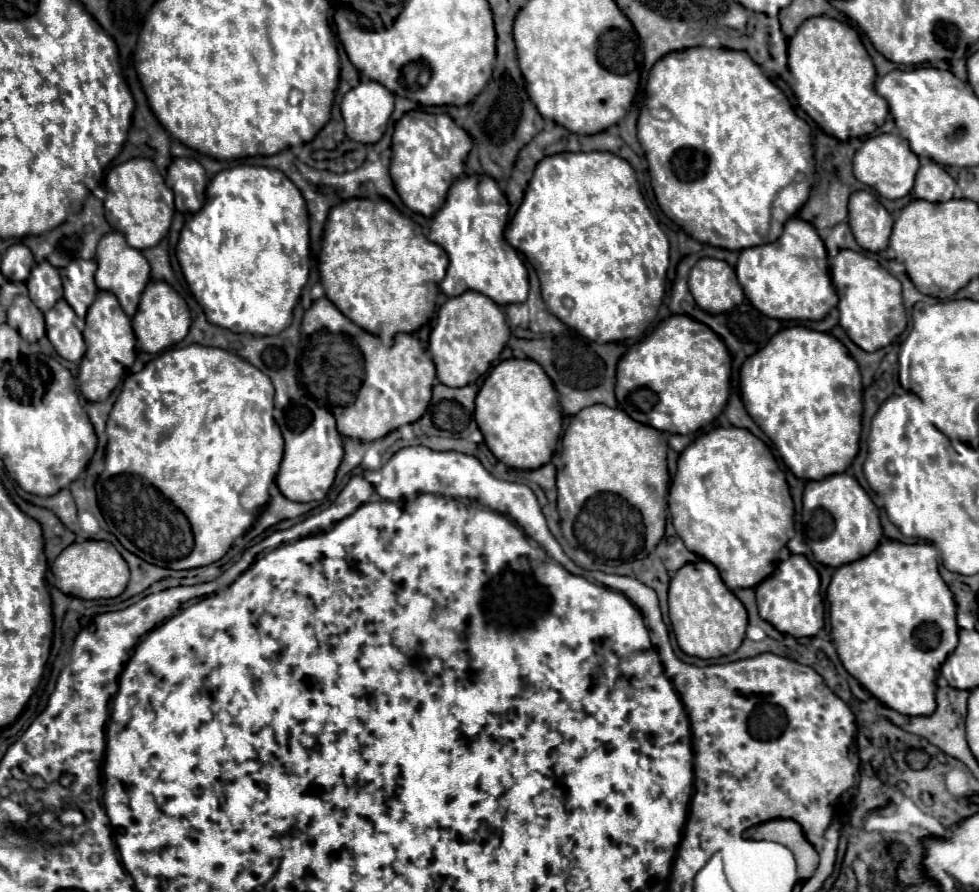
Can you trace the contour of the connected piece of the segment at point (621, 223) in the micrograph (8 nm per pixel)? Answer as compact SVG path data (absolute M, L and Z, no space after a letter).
M601 151L545 157L535 167L523 203L511 219L505 237L535 267L547 309L592 342L639 337L657 315L665 294L669 241L639 191L633 167L625 159Z

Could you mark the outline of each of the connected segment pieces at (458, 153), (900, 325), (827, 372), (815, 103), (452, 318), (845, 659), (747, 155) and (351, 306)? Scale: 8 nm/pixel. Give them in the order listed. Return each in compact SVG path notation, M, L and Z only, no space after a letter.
M409 111L395 123L393 145L391 145L391 179L401 201L415 213L433 217L447 195L447 189L455 179L463 175L463 165L471 149L469 135L455 125L455 121L441 113Z
M843 249L837 257L831 259L831 279L839 295L839 323L851 341L855 341L855 345L859 345L863 351L877 351L905 331L907 315L901 297L901 283L877 261L863 253Z
M787 327L775 333L771 341L751 355L739 371L741 399L753 421L763 427L763 433L773 441L783 463L799 479L825 479L833 473L843 473L859 451L863 385L859 367L847 347L829 333L819 333L807 327Z
M811 17L807 19L789 41L789 71L795 79L793 93L797 95L799 107L831 137L839 141L847 141L851 137L863 137L873 133L877 127L885 123L889 113L887 101L875 91L875 65L865 51L859 35L849 25L831 19L831 17Z
M467 291L459 297L447 299L439 307L437 325L429 337L429 353L437 369L437 379L447 387L463 387L475 383L501 355L507 339L509 325L505 313L489 297Z
M883 539L867 557L839 567L827 587L831 639L845 669L883 705L903 715L931 715L935 711L935 681L943 661L955 651L957 621L953 593L937 571L937 549L929 543L905 545Z
M693 47L693 49L681 49L665 55L659 59L649 75L647 87L645 87L647 99L641 109L639 121L637 121L637 139L645 151L647 163L649 163L649 175L651 175L651 185L655 189L655 197L663 213L675 221L687 235L693 239L713 245L713 247L723 247L731 251L741 251L747 247L755 245L765 245L775 241L787 219L791 219L807 201L813 177L815 177L815 159L813 159L813 145L811 145L811 129L809 125L795 115L795 111L789 105L789 99L785 93L775 87L761 71L761 67L745 53L745 51L733 51L733 49L707 49L707 47Z
M347 199L335 205L327 217L323 247L319 253L319 275L325 295L337 309L367 333L379 337L387 345L393 343L397 333L415 333L428 324L436 312L435 298L439 283L445 277L449 259L447 253L425 239L421 227L409 217L401 215L389 201Z

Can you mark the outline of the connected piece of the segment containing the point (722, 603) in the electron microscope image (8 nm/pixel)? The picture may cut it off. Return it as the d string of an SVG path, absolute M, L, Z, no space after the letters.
M697 561L681 567L669 587L669 619L683 653L709 659L733 653L747 629L747 611L743 603L725 587L719 571L709 561Z

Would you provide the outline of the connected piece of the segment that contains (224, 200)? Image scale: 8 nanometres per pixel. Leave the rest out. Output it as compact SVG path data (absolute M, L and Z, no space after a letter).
M237 165L219 171L207 187L203 209L185 227L189 231L181 231L177 259L209 323L253 335L275 335L291 323L293 305L297 305L309 277L309 217L303 195L279 169Z

